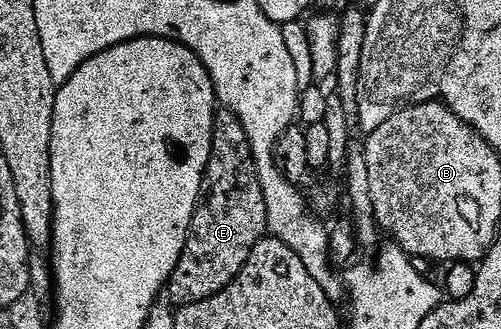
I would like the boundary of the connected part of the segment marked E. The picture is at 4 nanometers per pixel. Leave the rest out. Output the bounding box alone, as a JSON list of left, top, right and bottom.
[167,111,268,306]

